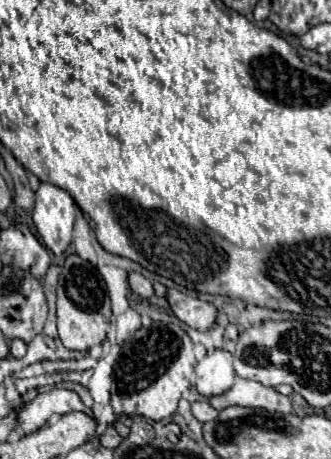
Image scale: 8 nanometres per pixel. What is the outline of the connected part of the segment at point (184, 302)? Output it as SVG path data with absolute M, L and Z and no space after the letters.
M169 289L167 301L169 305L173 303L173 313L191 329L209 331L217 325L217 309L209 301L201 301L199 297L189 297L175 289Z

